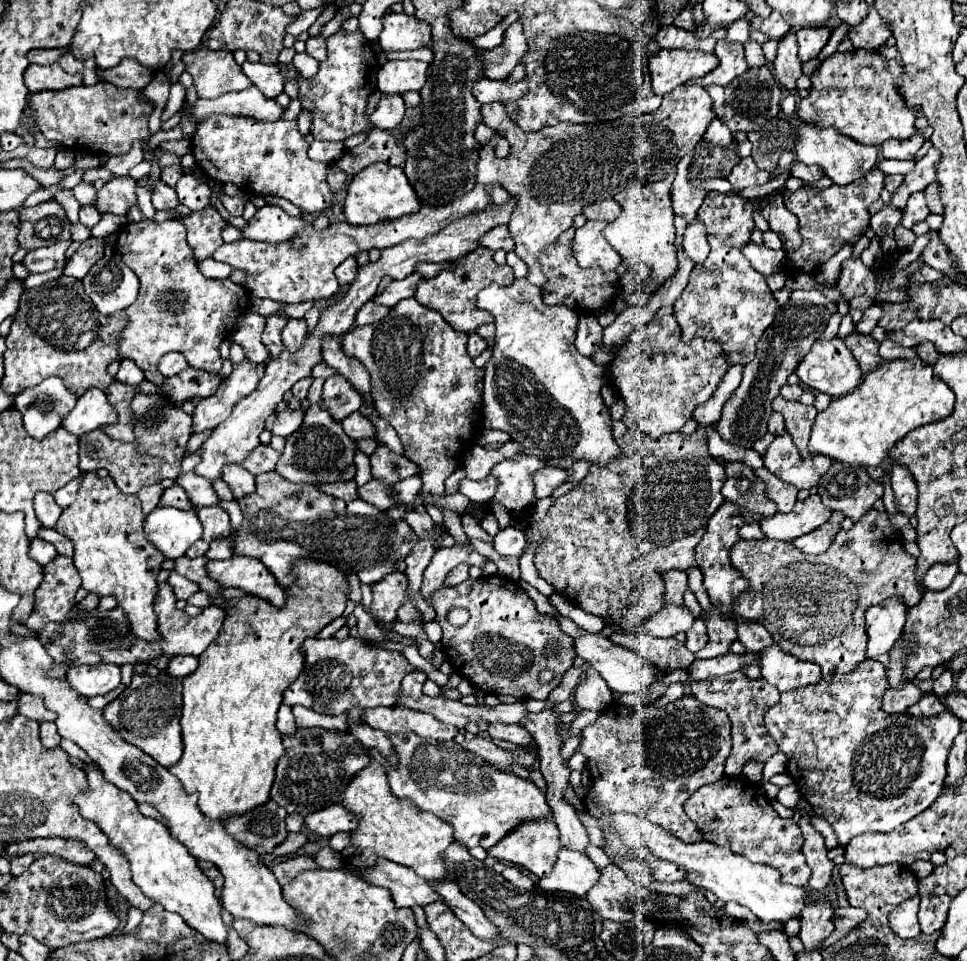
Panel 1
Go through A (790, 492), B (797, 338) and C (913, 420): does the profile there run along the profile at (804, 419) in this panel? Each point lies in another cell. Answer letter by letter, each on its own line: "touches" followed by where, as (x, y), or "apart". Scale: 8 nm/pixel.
A: apart
B: touches (771, 402)
C: touches (809, 436)

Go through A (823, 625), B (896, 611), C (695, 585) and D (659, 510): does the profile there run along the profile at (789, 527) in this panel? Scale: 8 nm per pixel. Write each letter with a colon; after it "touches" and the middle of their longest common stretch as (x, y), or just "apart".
A: touches (777, 540)
B: apart
C: apart
D: apart

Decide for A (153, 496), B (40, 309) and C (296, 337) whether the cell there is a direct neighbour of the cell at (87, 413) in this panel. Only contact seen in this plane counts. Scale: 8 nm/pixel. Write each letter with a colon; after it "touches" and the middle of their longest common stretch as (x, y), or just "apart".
A: apart
B: touches (91, 388)
C: apart

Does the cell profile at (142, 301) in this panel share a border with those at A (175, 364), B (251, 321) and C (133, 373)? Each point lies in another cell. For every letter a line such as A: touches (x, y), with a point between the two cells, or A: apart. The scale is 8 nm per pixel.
A: touches (173, 351)
B: touches (236, 321)
C: touches (134, 362)

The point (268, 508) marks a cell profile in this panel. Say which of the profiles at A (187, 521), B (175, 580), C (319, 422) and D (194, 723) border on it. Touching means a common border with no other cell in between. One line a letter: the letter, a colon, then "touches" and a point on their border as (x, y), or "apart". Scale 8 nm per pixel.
A: apart
B: apart
C: touches (292, 480)
D: touches (318, 560)

